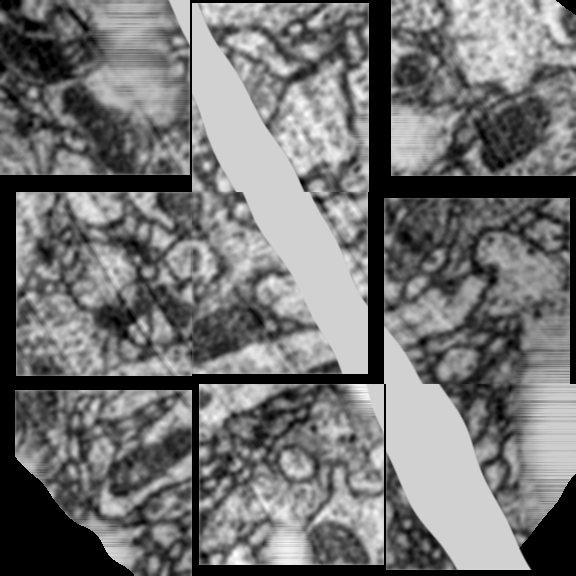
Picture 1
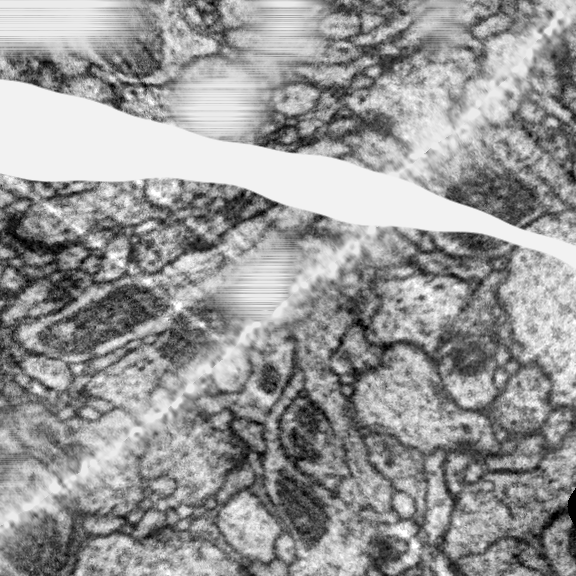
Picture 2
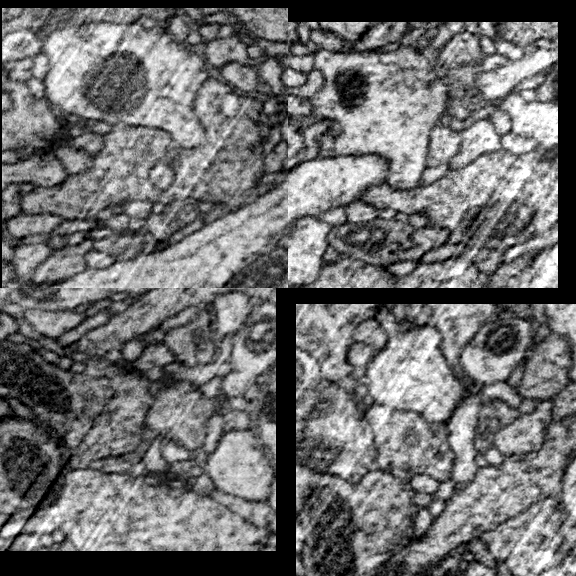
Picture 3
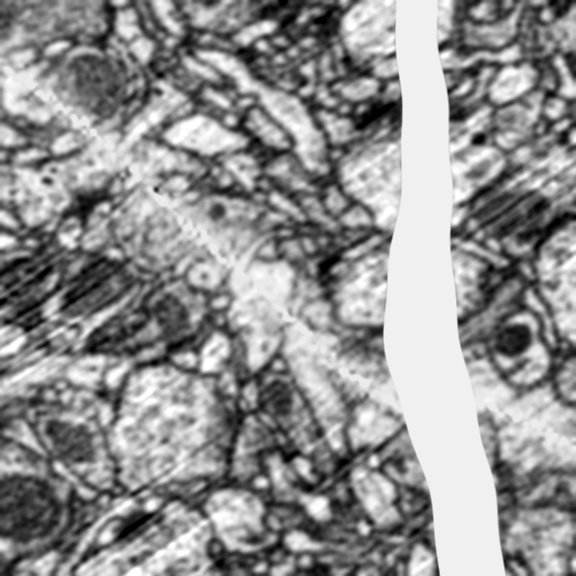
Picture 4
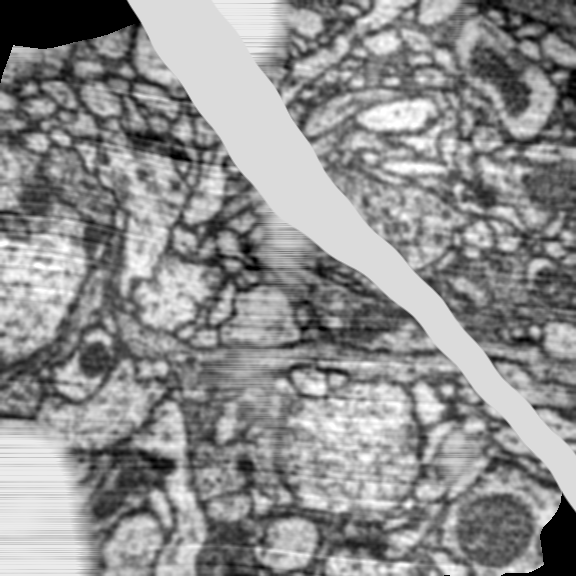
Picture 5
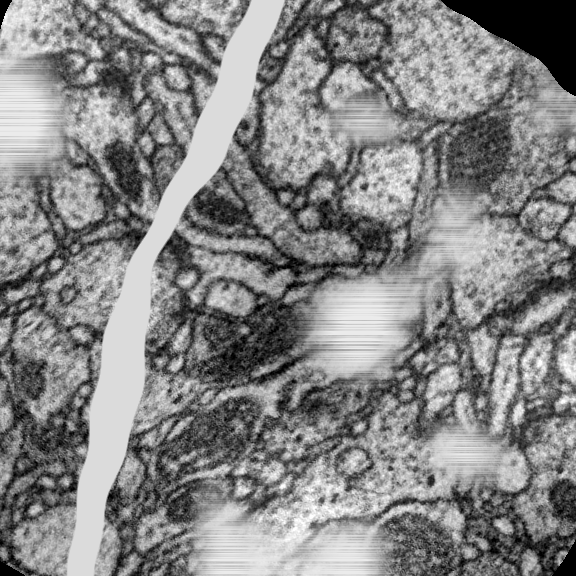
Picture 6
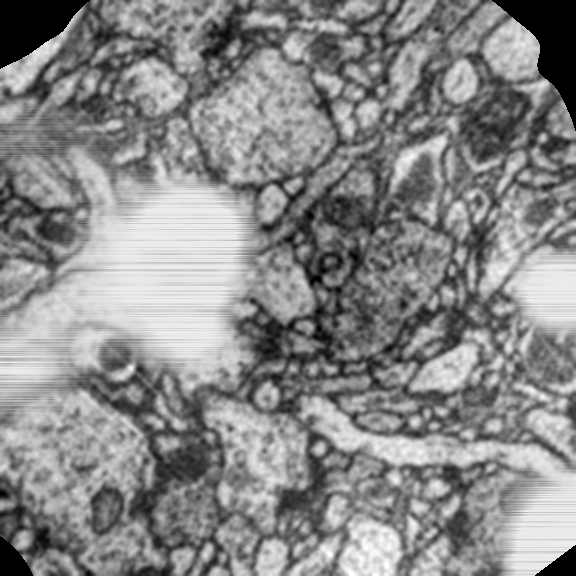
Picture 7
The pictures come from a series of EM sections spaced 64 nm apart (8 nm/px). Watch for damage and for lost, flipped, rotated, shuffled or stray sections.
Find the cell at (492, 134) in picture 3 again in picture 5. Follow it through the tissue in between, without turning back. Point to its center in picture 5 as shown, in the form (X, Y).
(39, 106)

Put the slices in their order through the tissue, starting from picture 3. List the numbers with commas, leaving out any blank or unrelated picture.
3, 1, 2, 6, 4, 7, 5

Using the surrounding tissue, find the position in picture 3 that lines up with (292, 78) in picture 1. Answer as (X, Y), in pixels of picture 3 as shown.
(453, 425)

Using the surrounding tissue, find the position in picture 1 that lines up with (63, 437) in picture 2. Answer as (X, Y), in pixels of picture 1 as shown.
(51, 414)

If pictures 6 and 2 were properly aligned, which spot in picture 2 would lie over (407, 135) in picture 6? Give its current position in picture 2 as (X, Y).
(464, 305)

